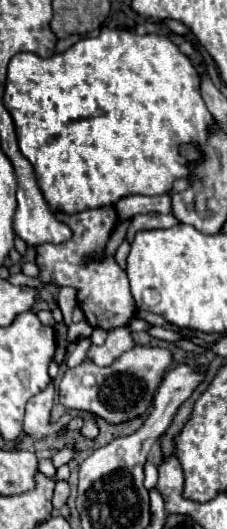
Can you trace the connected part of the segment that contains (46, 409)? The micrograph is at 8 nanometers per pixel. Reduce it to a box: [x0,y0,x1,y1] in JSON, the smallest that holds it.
[24,382,73,438]

